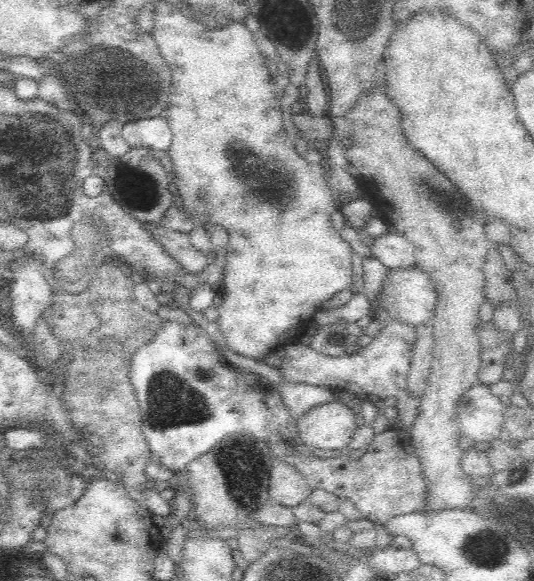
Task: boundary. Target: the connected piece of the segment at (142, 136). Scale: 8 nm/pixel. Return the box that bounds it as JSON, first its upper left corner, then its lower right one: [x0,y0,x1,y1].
[121,114,173,153]

